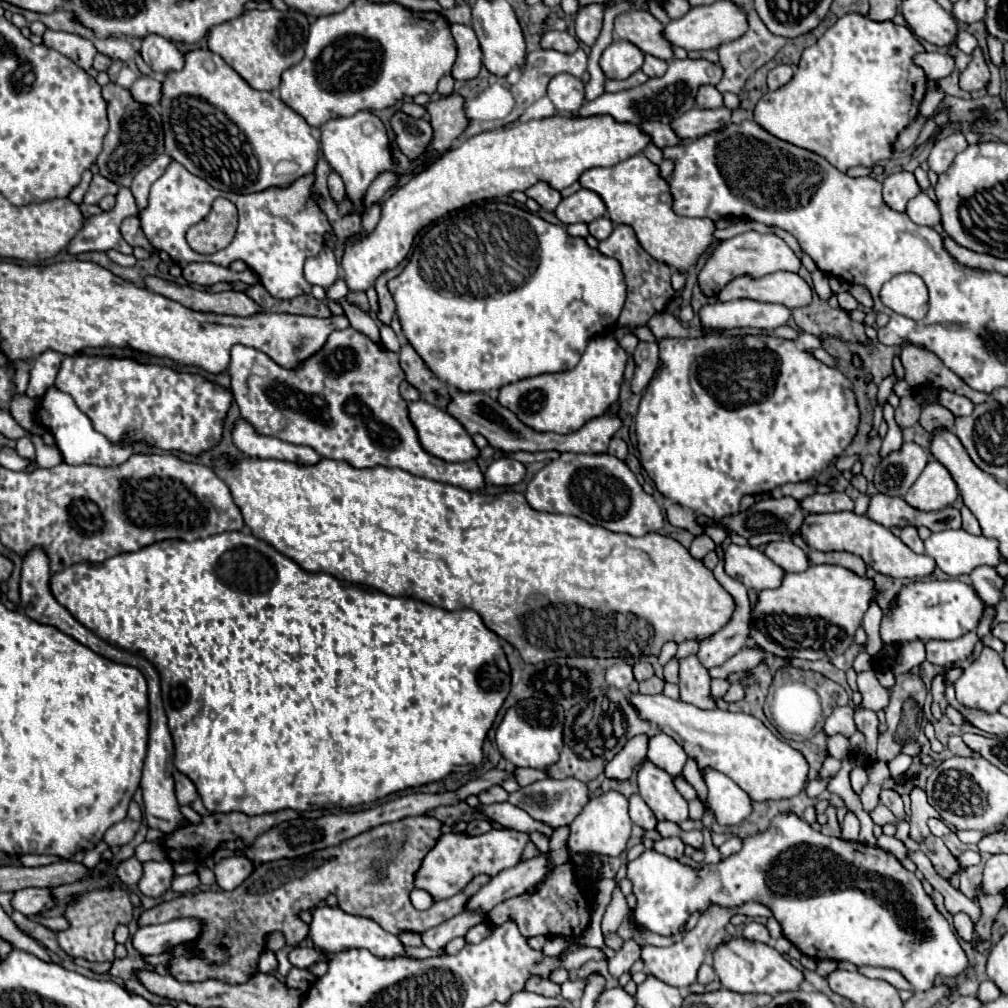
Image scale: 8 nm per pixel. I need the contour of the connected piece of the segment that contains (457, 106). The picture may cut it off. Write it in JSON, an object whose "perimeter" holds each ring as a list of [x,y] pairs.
{"perimeter":[[[458,94],[428,102],[426,112],[434,128],[434,140],[432,146],[428,146],[428,152],[434,150],[436,154],[444,154],[444,150],[450,150],[452,142],[468,128],[464,102],[466,100]]]}

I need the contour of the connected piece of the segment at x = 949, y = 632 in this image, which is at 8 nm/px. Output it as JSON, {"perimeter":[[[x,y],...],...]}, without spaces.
{"perimeter":[[[916,580],[902,586],[896,606],[882,618],[880,636],[884,642],[880,666],[890,666],[900,644],[908,640],[956,640],[978,628],[984,616],[984,602],[970,584],[960,580]]]}

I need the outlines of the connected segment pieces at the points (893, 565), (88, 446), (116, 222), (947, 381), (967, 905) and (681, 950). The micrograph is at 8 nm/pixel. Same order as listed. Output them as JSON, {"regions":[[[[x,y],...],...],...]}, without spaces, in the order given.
{"regions":[[[[832,512],[832,514],[806,514],[800,536],[812,550],[830,552],[846,550],[860,556],[874,570],[892,578],[920,578],[934,570],[932,558],[924,554],[914,554],[898,536],[888,528],[872,522],[868,516],[856,516],[854,512]]],[[[54,386],[48,388],[48,394],[42,398],[42,402],[38,406],[38,422],[54,434],[56,446],[62,452],[64,462],[68,462],[72,466],[76,466],[76,464],[120,466],[132,456],[130,446],[110,444],[102,434],[96,434],[96,430],[92,430],[92,424],[88,422],[88,416],[78,410],[78,406],[74,404],[74,400],[68,394],[56,390]]],[[[120,188],[116,200],[118,202],[110,212],[102,212],[100,216],[92,216],[84,222],[82,230],[68,244],[68,252],[106,252],[114,248],[122,254],[132,254],[132,246],[126,244],[126,240],[120,234],[120,224],[128,216],[138,216],[138,204],[128,188]]],[[[904,346],[900,352],[904,366],[904,380],[912,386],[924,386],[926,382],[934,382],[934,386],[942,386],[950,392],[970,398],[974,404],[990,400],[990,394],[972,390],[962,378],[958,378],[952,370],[948,370],[940,358],[928,350],[920,350],[916,346]]],[[[914,852],[914,854],[910,854],[910,858],[918,864],[918,870],[920,870],[920,872],[924,874],[924,878],[934,886],[934,890],[938,890],[938,892],[944,896],[944,906],[946,906],[946,910],[948,910],[952,916],[958,914],[958,912],[964,912],[964,914],[968,914],[968,916],[972,918],[974,924],[978,924],[978,920],[980,920],[980,916],[982,916],[982,910],[980,910],[980,906],[978,906],[974,900],[966,898],[960,890],[952,888],[950,882],[948,882],[946,878],[942,878],[942,876],[932,868],[932,862],[924,856],[924,852]]],[[[748,902],[736,910],[724,910],[724,908],[718,908],[718,906],[712,906],[710,910],[704,912],[704,916],[700,916],[698,924],[694,930],[690,930],[688,934],[684,934],[682,940],[674,942],[672,946],[666,946],[666,948],[656,948],[656,946],[644,946],[642,948],[642,960],[646,964],[646,970],[648,974],[660,978],[662,982],[670,984],[670,986],[676,986],[676,988],[688,988],[690,984],[696,982],[696,974],[698,974],[698,968],[702,966],[706,954],[708,954],[708,944],[714,944],[714,938],[728,926],[730,922],[730,916],[732,914],[746,914],[746,916],[764,916],[764,918],[770,918],[772,916],[772,910],[764,904],[758,904],[758,902]]]]}

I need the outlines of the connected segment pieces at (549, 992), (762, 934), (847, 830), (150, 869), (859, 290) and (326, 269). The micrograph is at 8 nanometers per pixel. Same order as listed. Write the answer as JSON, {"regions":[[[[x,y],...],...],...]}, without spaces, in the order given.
{"regions":[[[[530,978],[526,982],[526,990],[534,992],[534,994],[540,994],[540,996],[548,996],[548,998],[554,998],[554,996],[560,994],[558,984],[554,984],[552,980],[542,980],[542,978]]],[[[748,922],[744,928],[742,928],[742,936],[748,938],[748,940],[756,940],[756,942],[764,942],[764,944],[772,944],[772,938],[770,938],[770,932],[764,924],[758,924],[758,922]]],[[[848,810],[846,816],[844,816],[844,822],[842,822],[842,838],[850,840],[850,842],[856,842],[858,832],[860,832],[860,822],[858,822],[856,814]]],[[[144,862],[144,876],[138,882],[138,890],[144,896],[160,898],[172,888],[174,880],[174,866],[172,862]]],[[[852,285],[849,292],[854,296],[859,304],[873,309],[873,300],[869,291],[861,285]]],[[[324,248],[316,258],[308,258],[308,262],[304,264],[304,278],[310,284],[322,286],[322,288],[330,288],[336,282],[338,262],[330,248]]]]}

